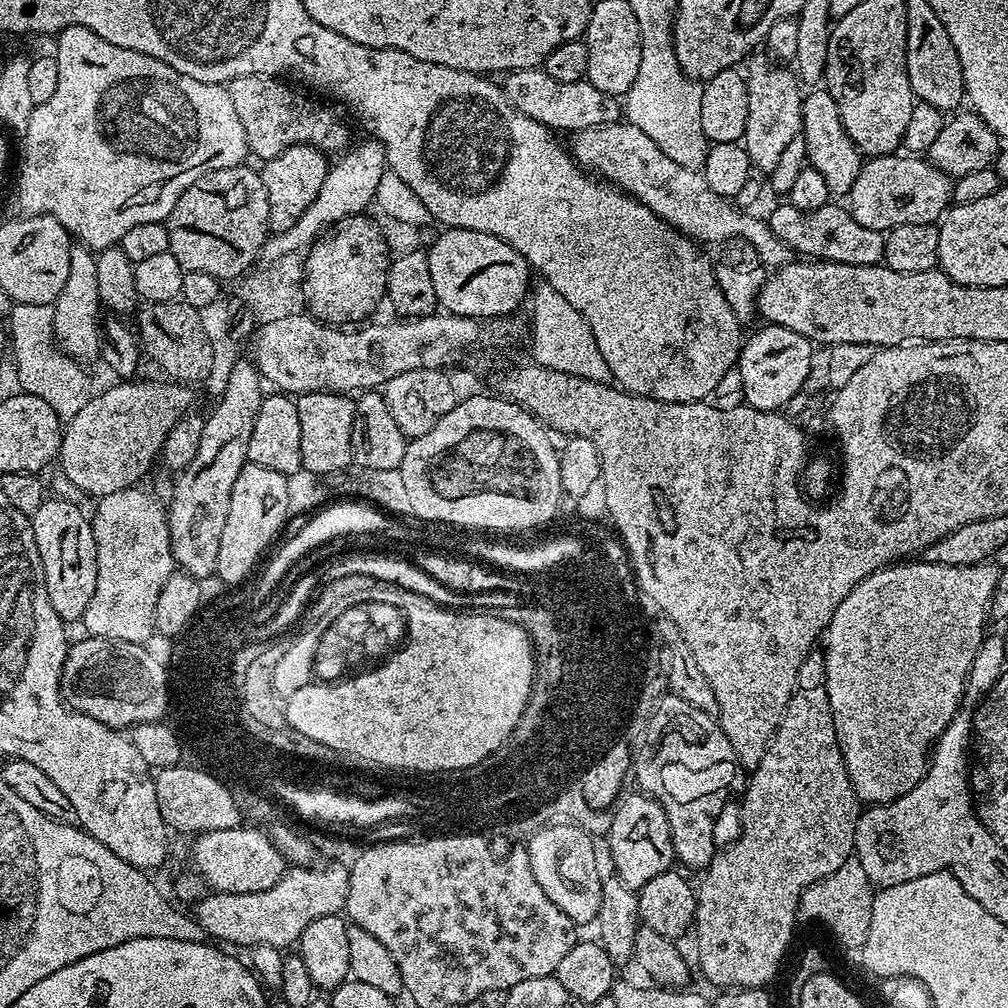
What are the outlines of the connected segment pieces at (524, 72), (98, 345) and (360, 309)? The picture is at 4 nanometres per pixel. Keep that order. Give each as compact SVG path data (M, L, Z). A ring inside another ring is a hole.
M543 67L518 68L503 77L502 87L506 98L526 118L534 118L534 122L545 124L557 133L575 134L590 127L606 126L619 121L622 116L622 104L610 94L602 94L598 86L589 80L578 82L558 82L544 72Z
M73 243L70 250L70 274L62 294L58 294L54 310L54 334L56 344L71 360L89 362L102 352L102 305L98 298L98 266L96 252L85 244Z
M368 214L342 218L332 225L307 249L302 263L307 311L329 326L352 326L367 321L380 300L382 304L385 299L390 244Z

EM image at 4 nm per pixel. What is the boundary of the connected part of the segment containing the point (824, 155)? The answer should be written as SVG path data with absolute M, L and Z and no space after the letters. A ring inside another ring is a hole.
M816 86L812 93L804 96L802 106L802 144L808 155L807 163L826 181L830 197L847 197L850 186L854 186L854 178L858 178L858 170L862 163L862 153L854 146L850 134L842 126L842 118L838 114L836 100L823 87ZM840 196L840 197L838 197Z

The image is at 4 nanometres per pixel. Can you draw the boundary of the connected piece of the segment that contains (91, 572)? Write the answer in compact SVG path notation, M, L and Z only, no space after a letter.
M48 498L38 510L38 514L30 518L34 542L42 558L50 606L54 606L54 614L58 614L58 618L65 622L83 621L86 606L90 606L90 598L94 598L94 586L98 582L98 558L92 521L82 508L79 503Z

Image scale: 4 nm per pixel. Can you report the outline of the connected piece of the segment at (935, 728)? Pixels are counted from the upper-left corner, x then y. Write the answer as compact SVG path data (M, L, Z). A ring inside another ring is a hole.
M896 562L891 566L879 568L877 572L869 572L866 578L857 582L854 590L850 590L850 594L846 594L846 598L842 598L842 602L838 602L826 629L828 653L824 656L824 676L828 679L826 687L830 698L830 710L834 718L834 730L840 743L842 758L846 762L846 770L850 774L850 782L854 786L854 794L864 806L889 804L891 800L902 798L902 794L914 790L914 786L922 782L928 769L932 745L936 743L942 730L946 730L946 726L962 706L964 684L968 681L970 662L974 662L974 654L978 654L980 644L985 638L984 623L990 620L992 595L996 592L996 583L1000 581L1000 568L992 565L992 562L970 566L908 563L912 562Z

